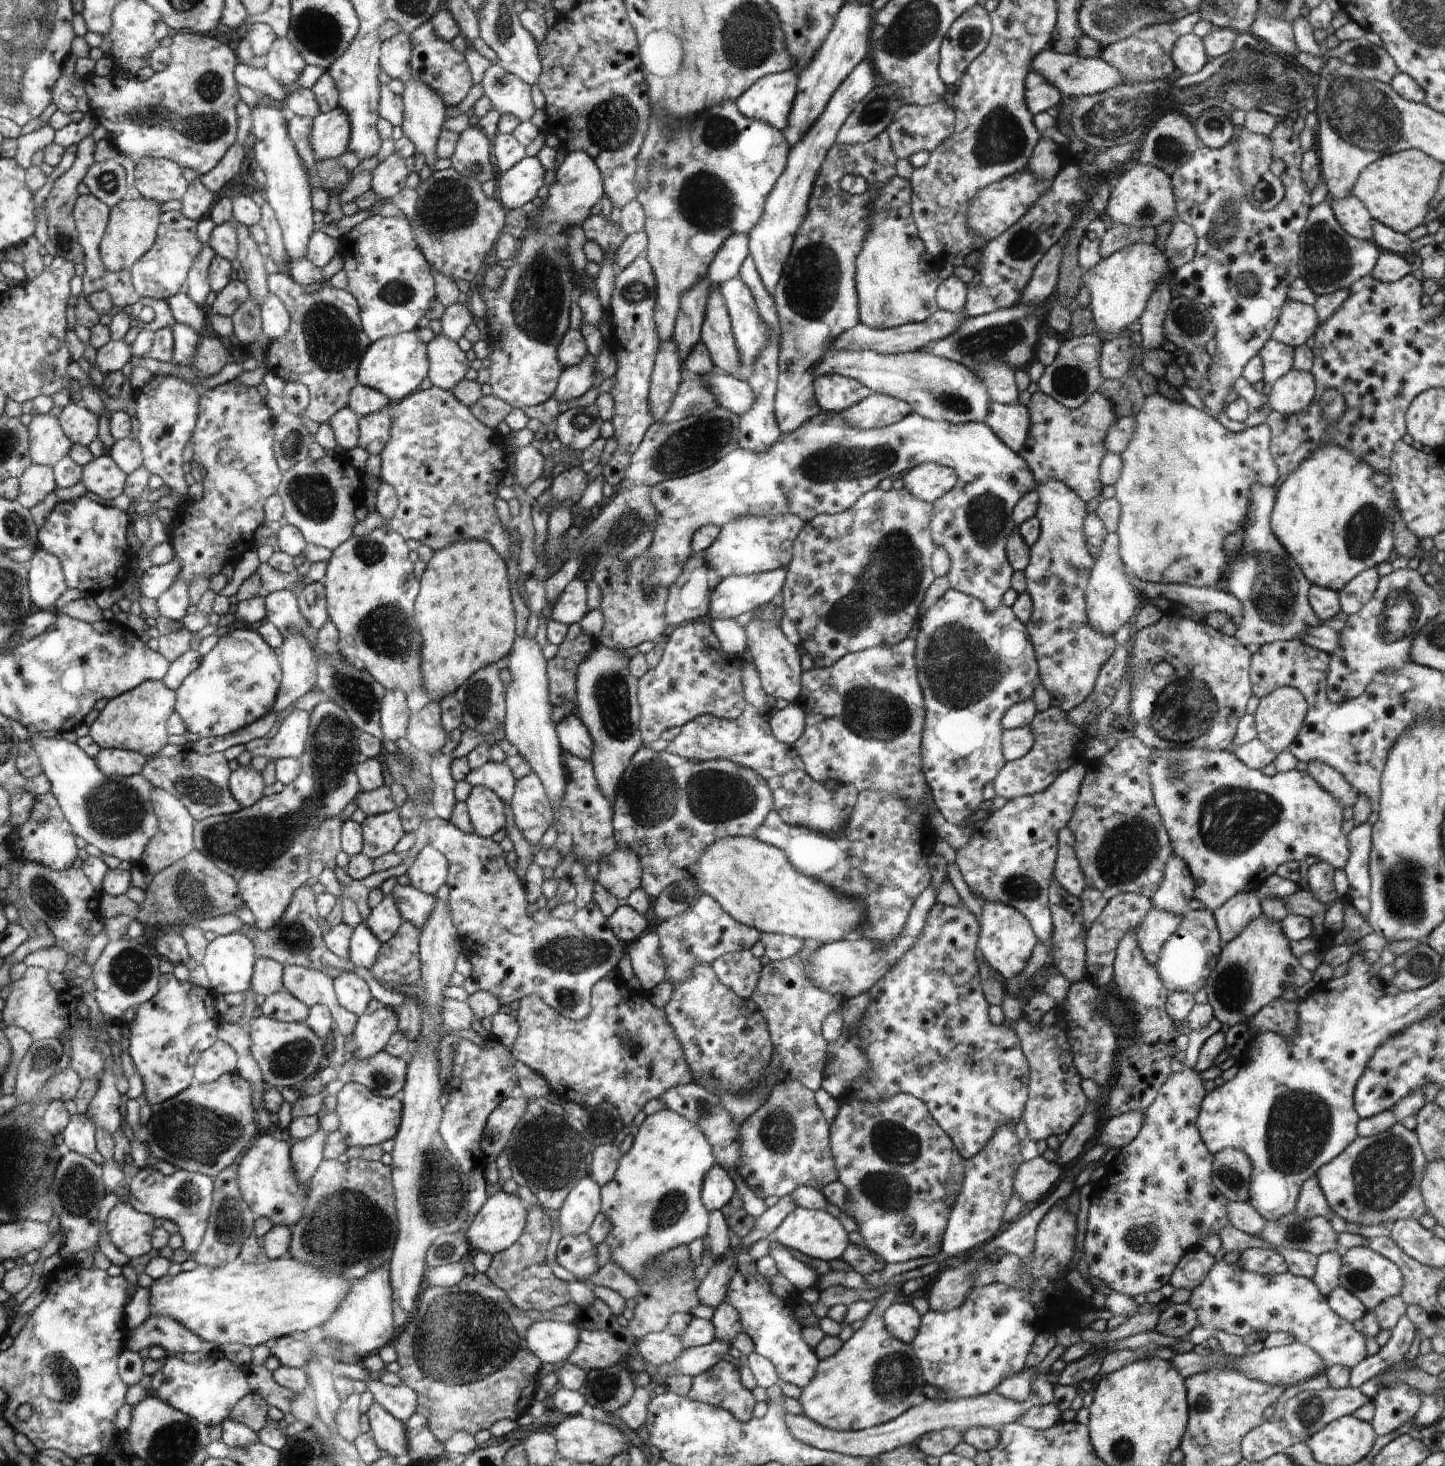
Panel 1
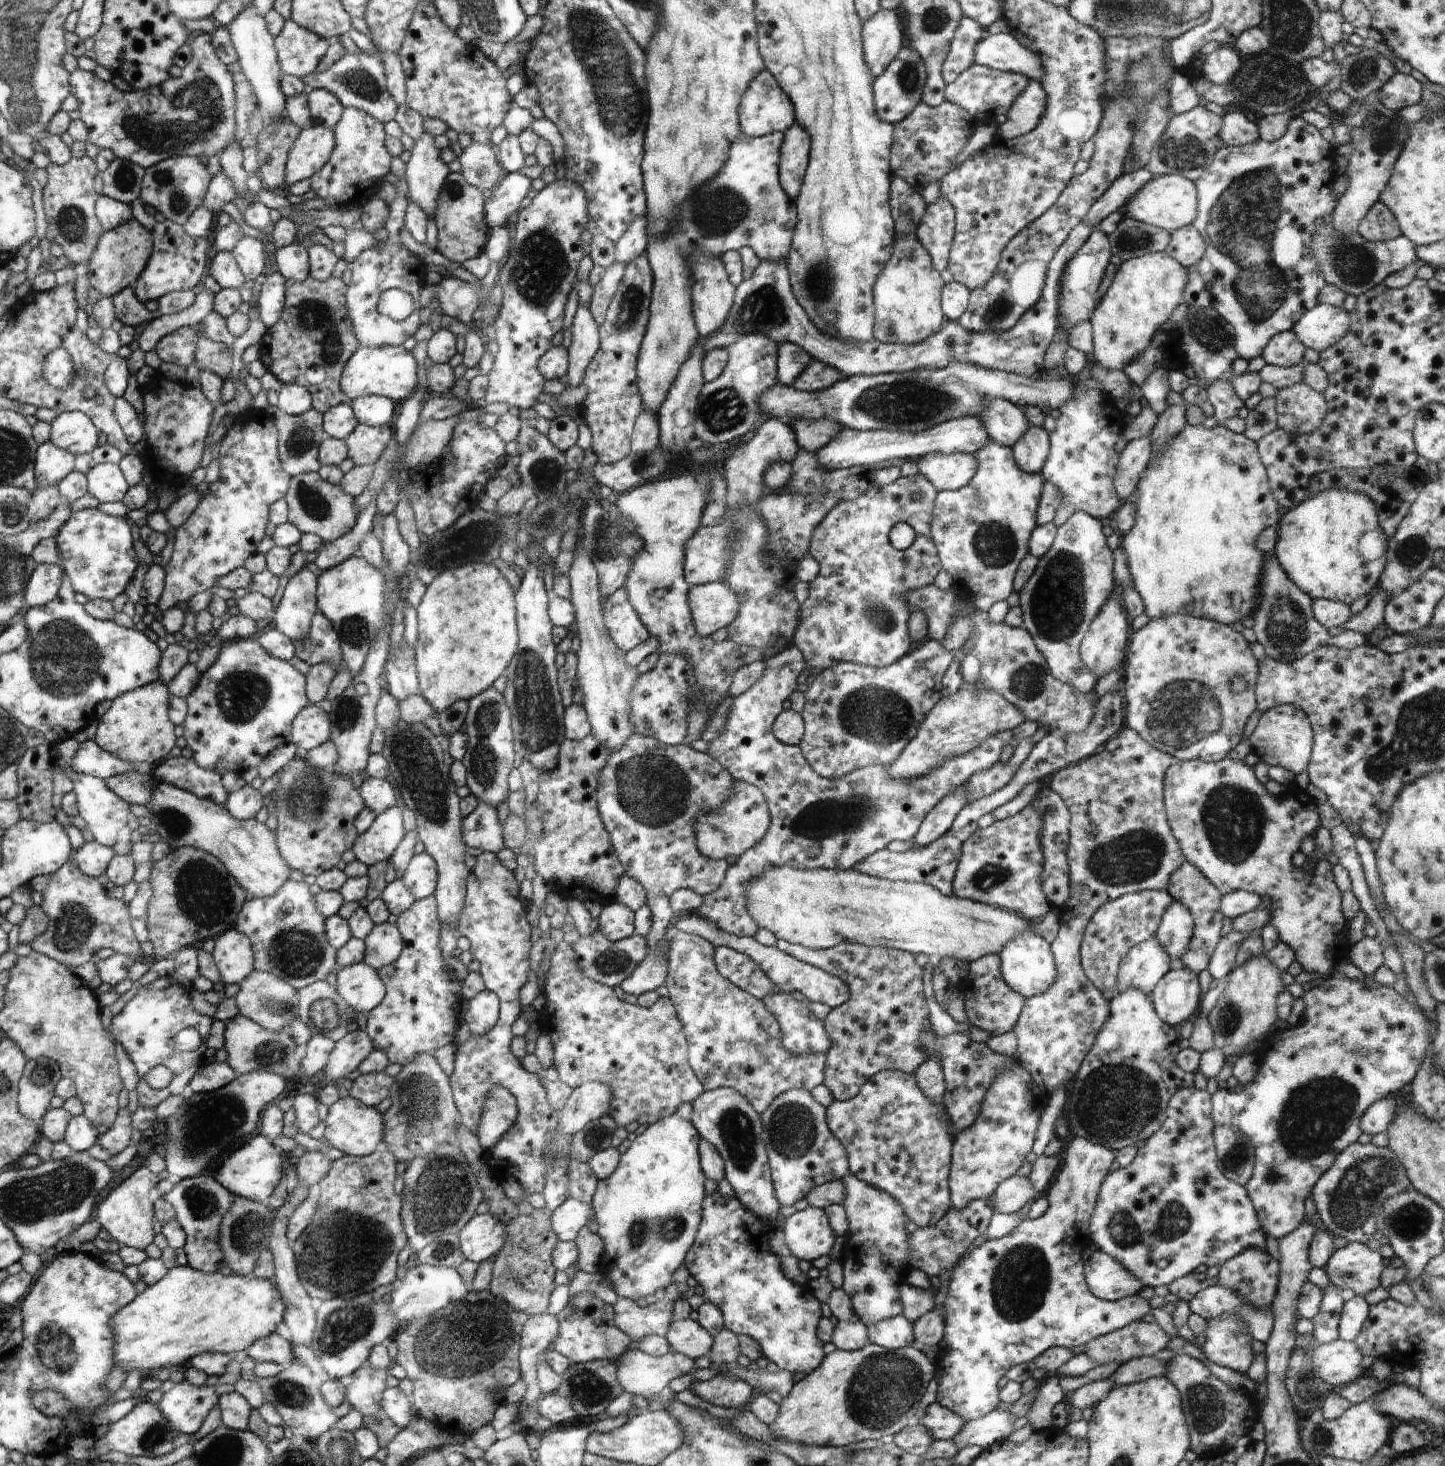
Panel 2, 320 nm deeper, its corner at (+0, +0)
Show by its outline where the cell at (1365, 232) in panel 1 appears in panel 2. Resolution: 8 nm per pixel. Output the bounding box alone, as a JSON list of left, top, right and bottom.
[1358,200,1402,242]

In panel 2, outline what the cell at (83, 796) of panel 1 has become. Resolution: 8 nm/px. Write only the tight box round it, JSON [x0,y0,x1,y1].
[73,773,132,846]

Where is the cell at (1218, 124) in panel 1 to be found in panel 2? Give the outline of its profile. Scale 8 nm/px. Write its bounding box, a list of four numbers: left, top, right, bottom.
[1220,110,1259,146]

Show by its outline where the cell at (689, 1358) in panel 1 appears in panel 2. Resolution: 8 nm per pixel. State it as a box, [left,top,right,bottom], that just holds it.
[617,1349,696,1400]

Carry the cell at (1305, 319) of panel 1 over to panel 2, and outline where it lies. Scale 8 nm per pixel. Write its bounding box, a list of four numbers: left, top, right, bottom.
[1292,302,1350,352]

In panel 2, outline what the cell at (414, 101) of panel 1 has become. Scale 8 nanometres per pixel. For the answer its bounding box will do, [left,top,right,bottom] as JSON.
[404,131,450,217]

